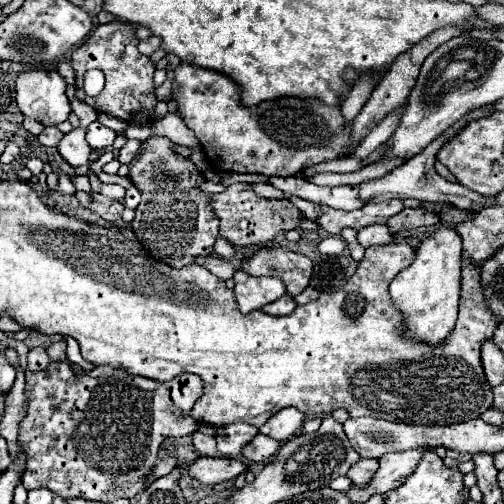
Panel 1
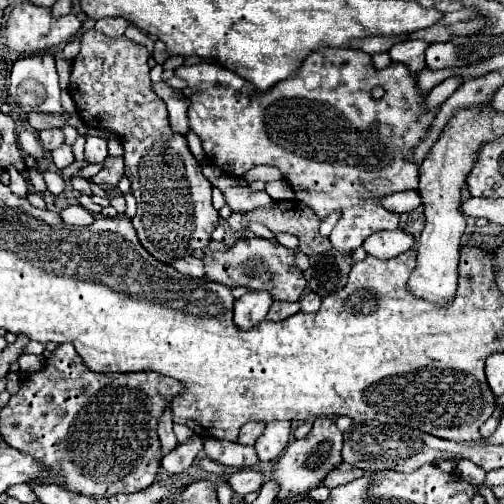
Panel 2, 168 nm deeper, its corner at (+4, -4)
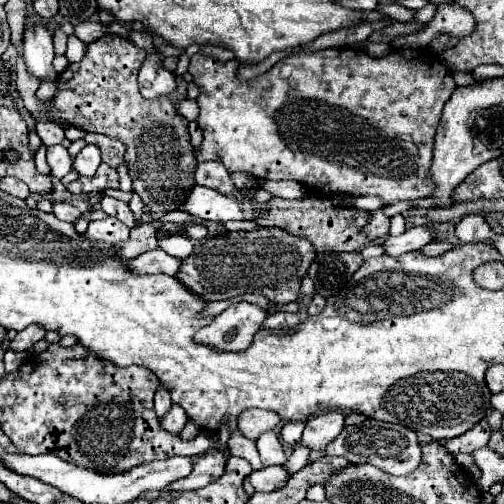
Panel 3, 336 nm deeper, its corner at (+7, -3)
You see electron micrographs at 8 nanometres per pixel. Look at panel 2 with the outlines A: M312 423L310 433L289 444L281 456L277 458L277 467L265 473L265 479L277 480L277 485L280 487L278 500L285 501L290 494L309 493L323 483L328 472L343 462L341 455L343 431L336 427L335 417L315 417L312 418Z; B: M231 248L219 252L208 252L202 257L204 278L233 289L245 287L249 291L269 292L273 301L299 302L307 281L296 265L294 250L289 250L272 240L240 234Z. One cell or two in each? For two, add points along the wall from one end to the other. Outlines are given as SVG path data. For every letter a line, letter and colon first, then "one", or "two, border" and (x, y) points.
A: one
B: one

